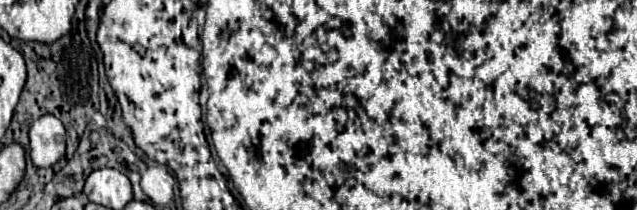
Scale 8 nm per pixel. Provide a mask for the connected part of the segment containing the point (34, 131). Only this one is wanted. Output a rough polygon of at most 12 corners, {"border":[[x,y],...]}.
{"border":[[51,113],[29,129],[33,167],[65,155],[65,127]]}

